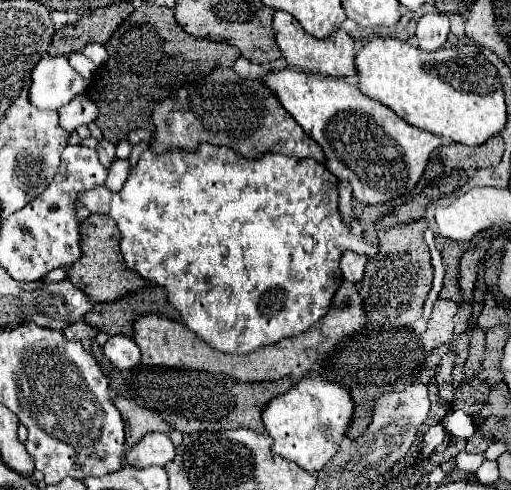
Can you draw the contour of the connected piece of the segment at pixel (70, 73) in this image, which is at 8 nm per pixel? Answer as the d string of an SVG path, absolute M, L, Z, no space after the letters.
M65 55L43 57L33 69L29 99L39 109L61 109L73 97L83 93L89 79L81 77Z

